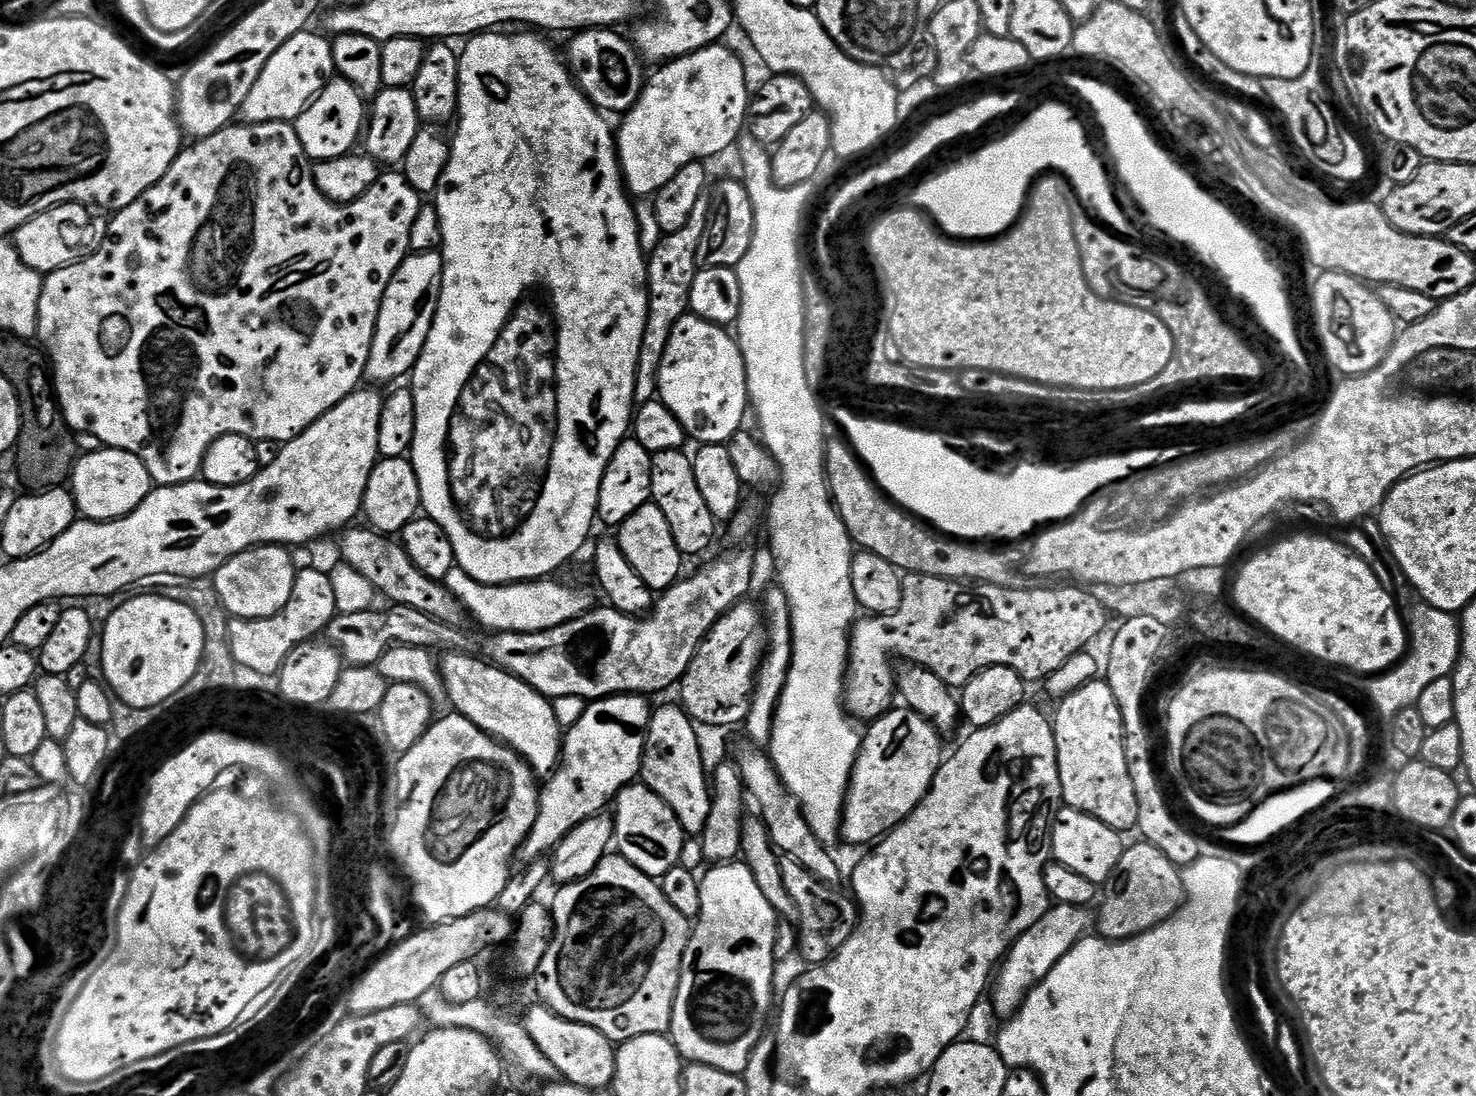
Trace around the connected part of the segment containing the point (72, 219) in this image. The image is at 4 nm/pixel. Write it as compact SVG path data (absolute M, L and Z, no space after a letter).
M59 204L30 218L30 222L23 224L14 233L14 243L22 262L26 262L30 270L47 274L85 260L98 251L108 236L108 220L100 216L103 215L82 204Z

